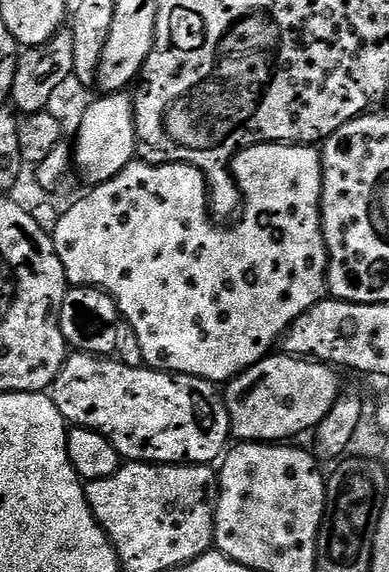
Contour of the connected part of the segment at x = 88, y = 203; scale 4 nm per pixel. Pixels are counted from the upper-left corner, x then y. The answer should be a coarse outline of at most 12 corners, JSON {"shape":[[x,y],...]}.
{"shape":[[262,142],[210,243],[195,166],[130,162],[61,211],[71,287],[147,367],[225,384],[327,297],[322,156]]}

